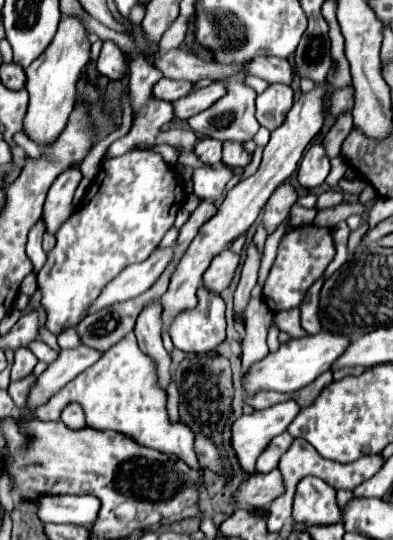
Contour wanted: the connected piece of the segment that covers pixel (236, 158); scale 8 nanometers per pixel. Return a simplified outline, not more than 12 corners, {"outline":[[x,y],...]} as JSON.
{"outline":[[224,142],[224,164],[244,168],[252,156],[238,142]]}

